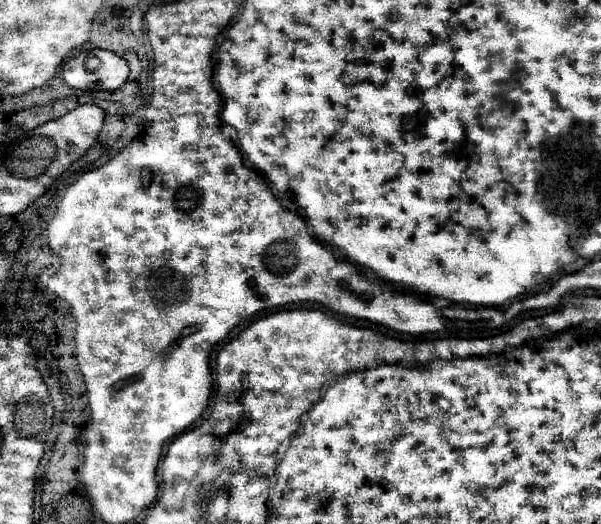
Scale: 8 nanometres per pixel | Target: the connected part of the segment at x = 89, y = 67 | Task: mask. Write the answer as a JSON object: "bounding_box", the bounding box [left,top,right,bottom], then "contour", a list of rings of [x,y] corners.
{"bounding_box":[62,48,128,90],"contour":[[[96,48],[64,62],[62,78],[80,90],[118,90],[128,80],[128,64],[122,56]]]}

